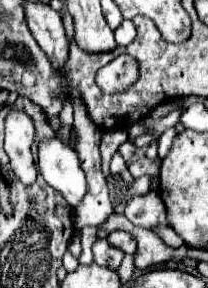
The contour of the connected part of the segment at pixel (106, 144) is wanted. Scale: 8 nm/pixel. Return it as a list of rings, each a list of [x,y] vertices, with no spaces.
[[[103,129],[100,140],[101,168],[106,177],[110,175],[110,161],[118,147],[128,140],[128,134],[123,129]]]

